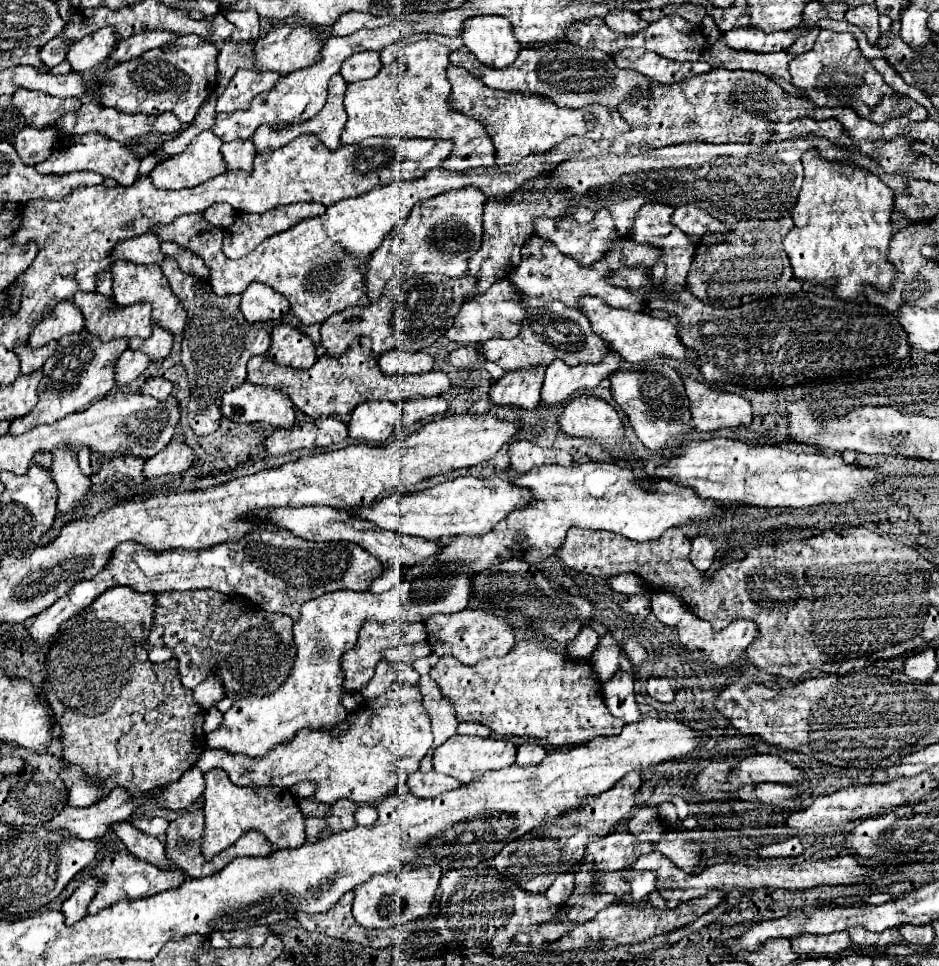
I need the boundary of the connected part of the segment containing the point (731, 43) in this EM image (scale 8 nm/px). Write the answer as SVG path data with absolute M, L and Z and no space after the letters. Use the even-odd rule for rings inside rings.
M750 26L730 30L730 32L724 34L724 42L732 50L746 50L746 52L750 52L752 50L752 32L756 32L756 30L752 30Z

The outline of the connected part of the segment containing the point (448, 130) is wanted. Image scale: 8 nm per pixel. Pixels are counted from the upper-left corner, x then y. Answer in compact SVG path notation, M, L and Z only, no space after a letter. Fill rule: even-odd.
M414 42L408 44L400 56L388 64L382 66L382 70L376 74L376 78L370 80L360 80L352 82L346 88L344 96L344 108L348 112L348 122L344 126L344 132L340 134L342 144L360 144L366 138L372 136L404 136L404 138L440 138L440 140L452 140L452 152L450 156L442 162L442 168L446 170L470 170L478 166L494 166L496 154L492 148L492 140L488 140L488 134L484 132L484 126L478 120L472 120L470 116L464 116L460 112L452 112L448 108L448 92L450 92L450 82L446 78L446 68L450 64L448 60L450 48L442 46L438 42Z

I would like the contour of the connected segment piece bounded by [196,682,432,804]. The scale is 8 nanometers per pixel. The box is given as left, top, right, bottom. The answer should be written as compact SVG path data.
M408 682L392 684L382 696L366 700L356 712L348 714L346 720L348 730L340 734L332 734L332 728L302 728L290 742L276 744L262 758L206 748L196 766L202 772L222 768L236 786L290 788L296 782L312 780L318 786L316 800L332 804L338 798L348 798L356 804L374 804L388 796L388 792L394 792L398 782L406 780L408 774L416 772L432 746L430 714L422 704L418 686Z

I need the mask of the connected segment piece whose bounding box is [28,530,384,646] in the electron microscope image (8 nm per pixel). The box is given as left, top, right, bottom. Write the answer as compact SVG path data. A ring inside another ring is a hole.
M258 530L250 532L244 538L236 542L222 542L212 548L202 550L166 550L166 552L154 552L148 550L144 544L138 542L124 542L118 544L108 560L108 564L92 578L84 582L76 582L62 598L58 598L50 608L40 612L30 622L30 638L34 644L42 646L46 644L58 630L58 624L68 620L68 616L74 616L76 612L88 608L100 594L104 594L112 586L128 586L136 592L152 592L160 594L166 590L218 590L224 594L240 594L248 596L256 604L260 604L266 612L274 614L286 614L292 620L298 620L300 606L312 598L322 596L324 592L336 592L336 590L368 590L372 580L376 580L384 572L384 566L380 560L376 560L372 554L368 554L364 548L352 542L308 542L294 536L288 536L288 532L276 532L276 530Z

